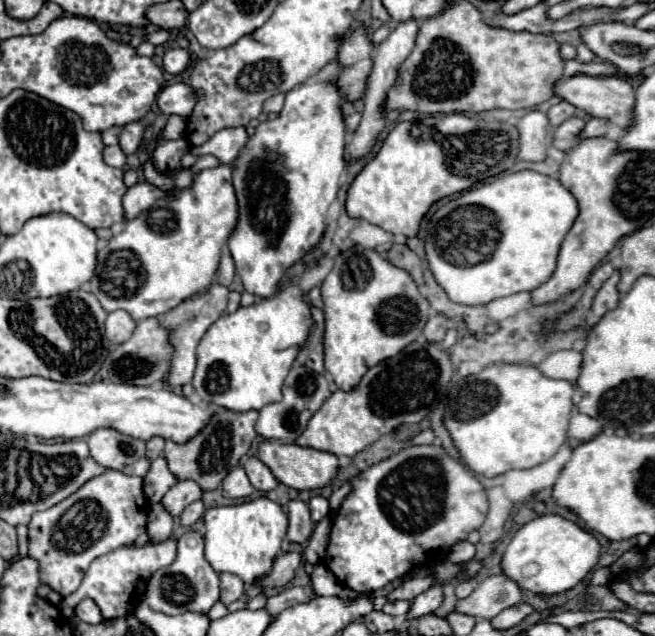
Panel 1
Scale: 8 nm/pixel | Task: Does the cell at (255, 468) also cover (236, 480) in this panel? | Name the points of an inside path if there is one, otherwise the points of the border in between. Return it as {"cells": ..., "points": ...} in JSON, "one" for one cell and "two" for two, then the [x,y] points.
{"cells":"two","points":[[240,466],[245,470],[245,473],[247,474],[249,481],[251,481],[251,485],[253,485],[254,490]]}

